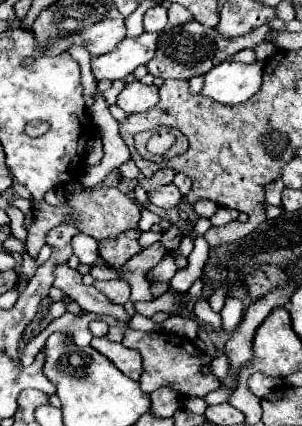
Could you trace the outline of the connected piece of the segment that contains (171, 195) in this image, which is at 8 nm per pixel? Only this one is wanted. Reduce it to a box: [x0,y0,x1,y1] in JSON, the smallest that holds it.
[149,184,181,208]

